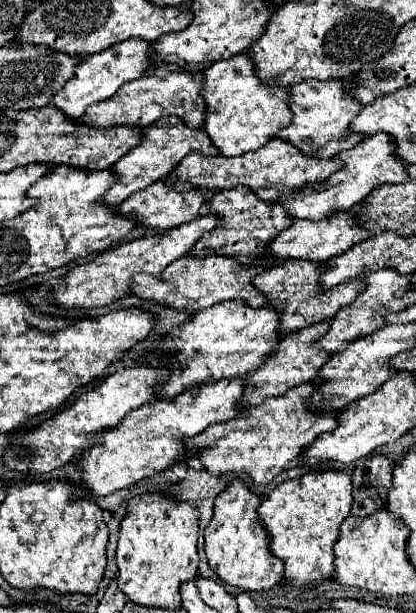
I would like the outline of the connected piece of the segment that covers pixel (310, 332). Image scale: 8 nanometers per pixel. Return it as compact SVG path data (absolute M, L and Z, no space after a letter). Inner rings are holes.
M326 319L324 323L314 323L302 331L294 331L294 333L286 335L286 339L282 339L282 351L278 351L278 355L274 355L274 359L266 359L266 363L262 363L262 367L258 367L258 371L254 371L254 375L246 377L242 405L258 405L260 401L264 401L268 397L280 397L286 391L290 391L302 383L314 381L314 377L318 377L320 367L328 359L328 353L318 347L318 341L322 339L322 335L326 335L328 329L330 329L330 321Z

